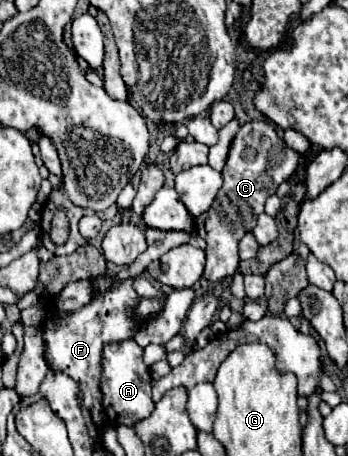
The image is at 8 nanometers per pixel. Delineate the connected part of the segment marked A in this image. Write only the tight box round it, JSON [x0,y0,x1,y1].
[101,340,155,428]

